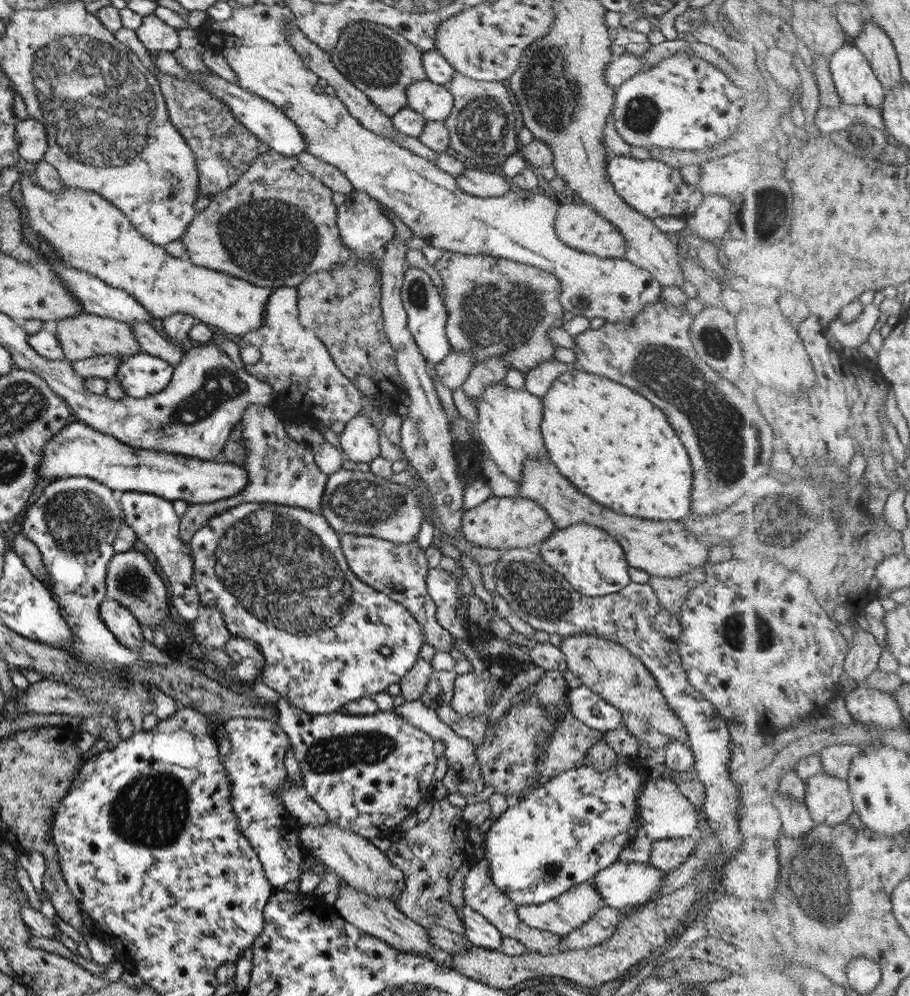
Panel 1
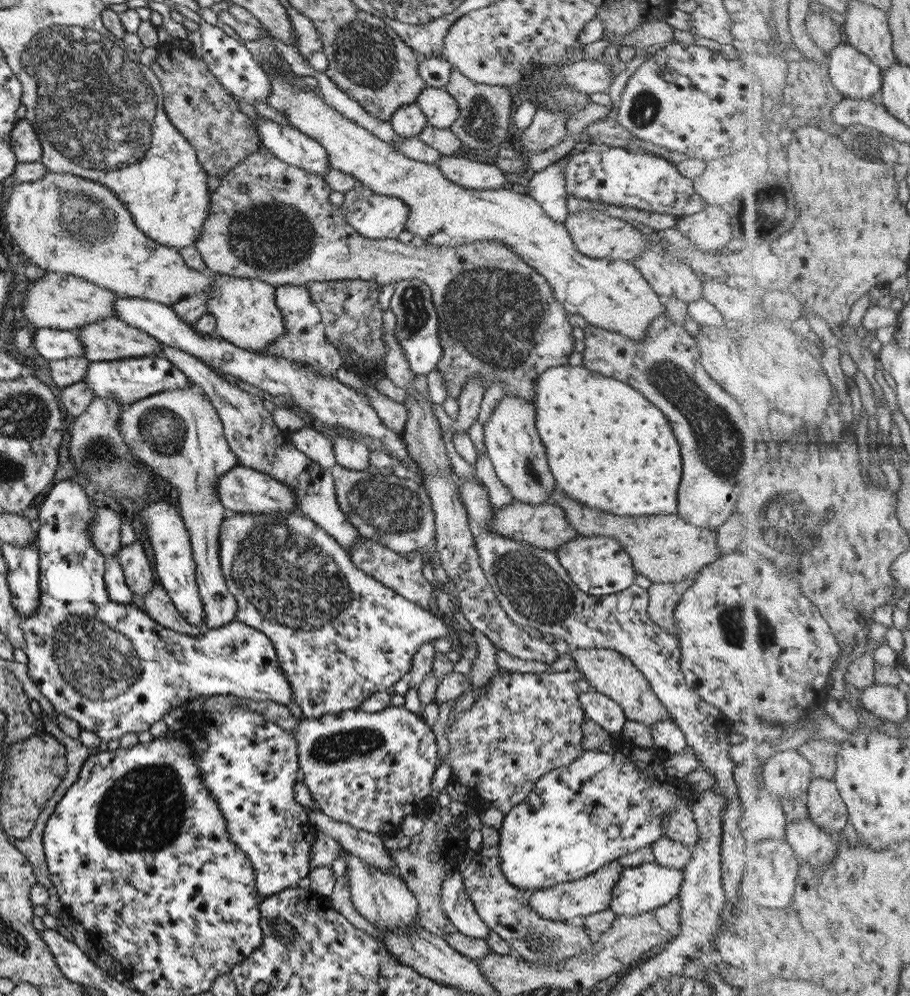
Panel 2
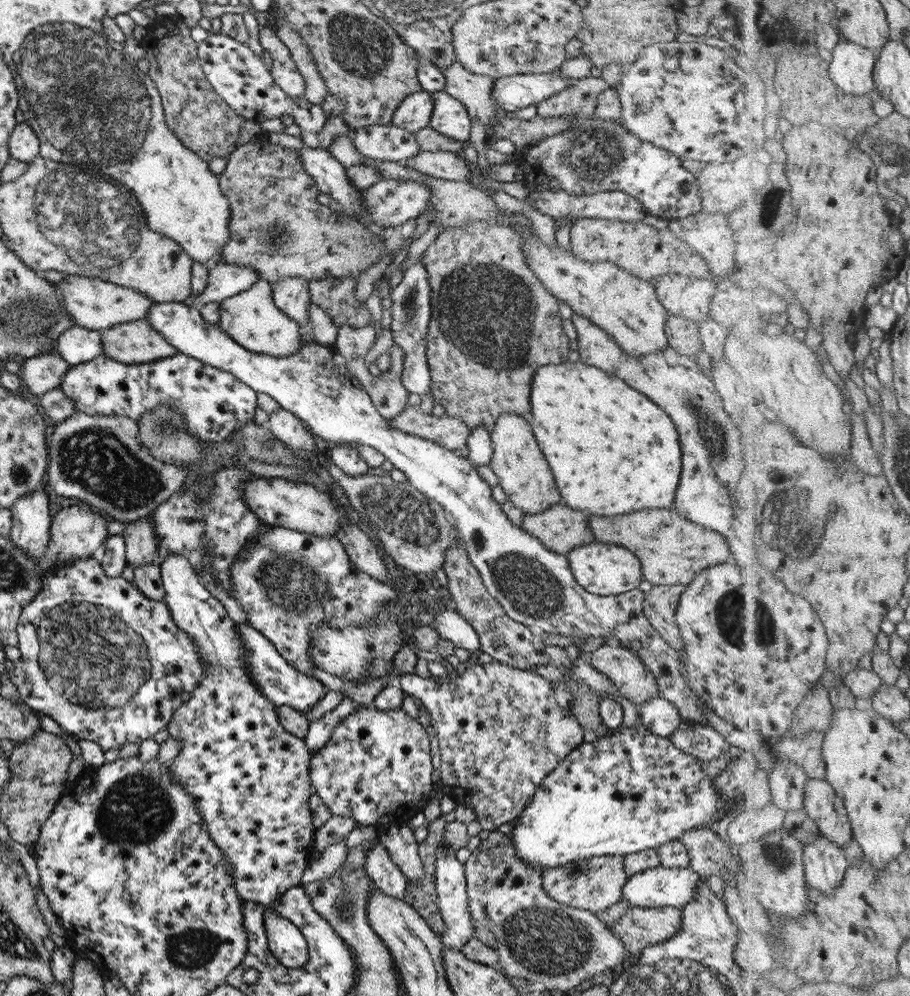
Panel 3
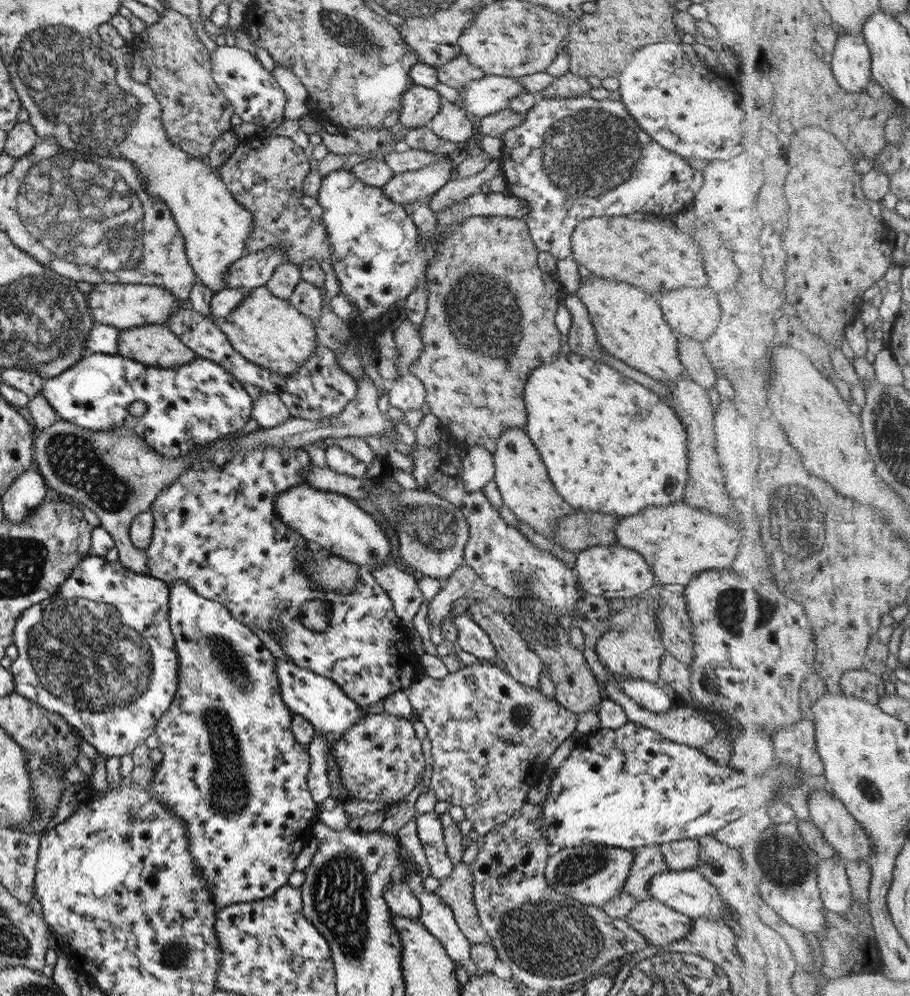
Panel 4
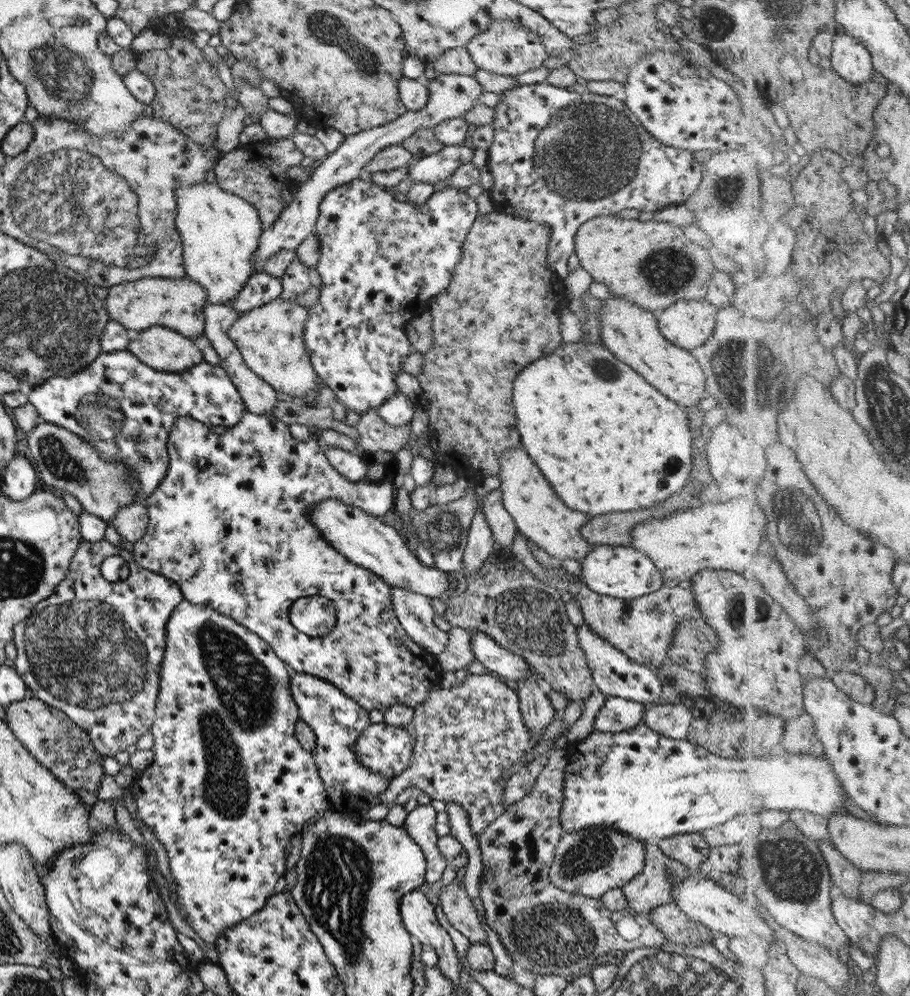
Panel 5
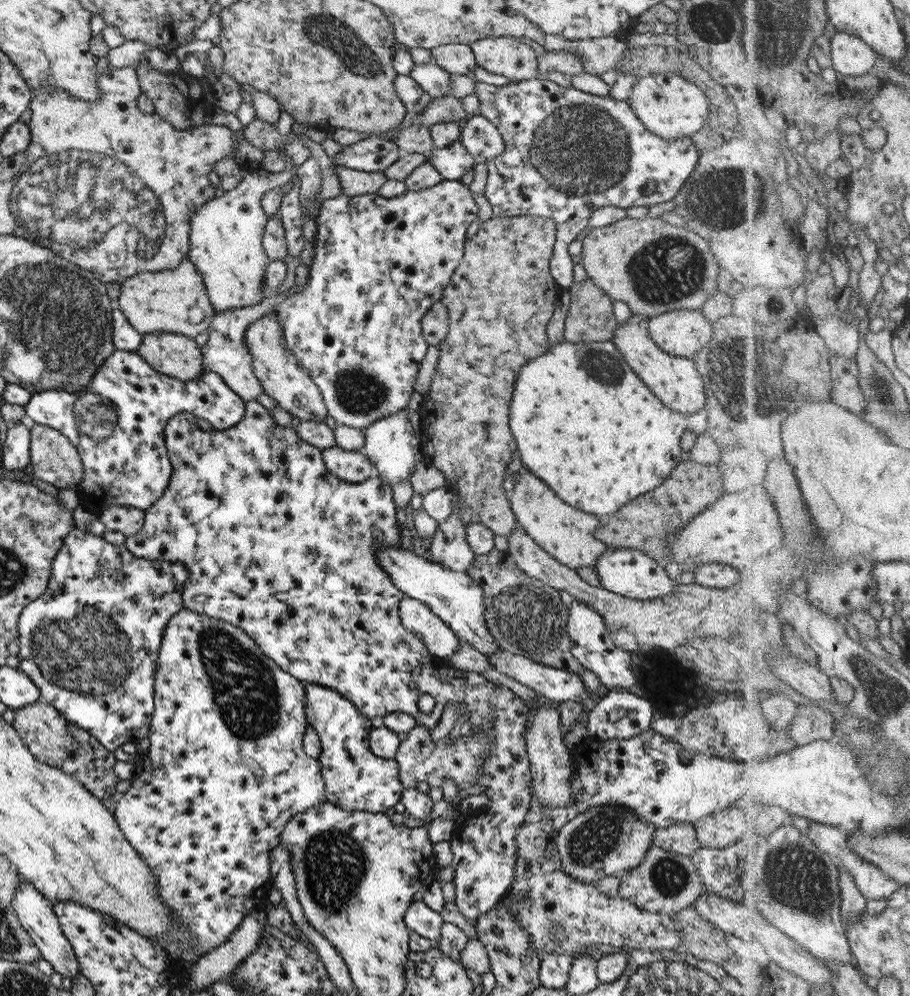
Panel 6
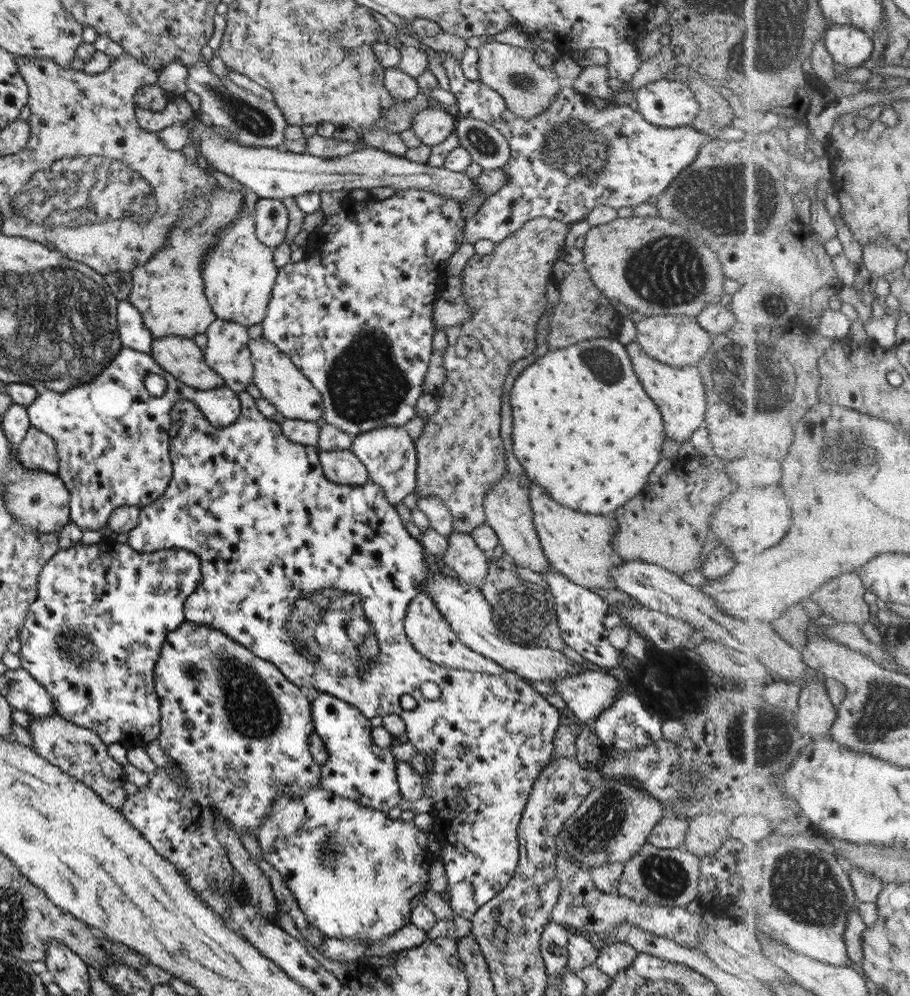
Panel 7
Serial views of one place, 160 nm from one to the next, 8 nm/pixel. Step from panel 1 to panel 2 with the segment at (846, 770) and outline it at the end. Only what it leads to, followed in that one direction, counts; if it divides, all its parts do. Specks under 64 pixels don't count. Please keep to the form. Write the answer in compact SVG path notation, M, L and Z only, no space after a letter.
M810 738L797 749L796 753L811 761L815 777L835 779L840 748L842 744L833 738Z

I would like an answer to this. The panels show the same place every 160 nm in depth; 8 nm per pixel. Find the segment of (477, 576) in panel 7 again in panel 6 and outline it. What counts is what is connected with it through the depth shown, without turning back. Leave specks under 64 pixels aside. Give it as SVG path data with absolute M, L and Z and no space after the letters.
M455 494L452 498L451 504L452 512L449 513L449 516L441 522L436 523L436 529L430 536L431 542L429 550L431 552L431 556L433 556L434 563L438 563L448 570L453 570L453 572L465 573L472 564L475 556L467 544L464 533L465 526L460 521L459 516L457 516L458 498L455 497Z

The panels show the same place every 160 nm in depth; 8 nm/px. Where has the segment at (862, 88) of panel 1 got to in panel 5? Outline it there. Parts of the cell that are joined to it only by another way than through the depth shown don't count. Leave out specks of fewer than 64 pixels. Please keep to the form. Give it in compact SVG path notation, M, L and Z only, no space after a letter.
M846 32L834 37L831 66L852 87L871 81L876 71L869 49Z

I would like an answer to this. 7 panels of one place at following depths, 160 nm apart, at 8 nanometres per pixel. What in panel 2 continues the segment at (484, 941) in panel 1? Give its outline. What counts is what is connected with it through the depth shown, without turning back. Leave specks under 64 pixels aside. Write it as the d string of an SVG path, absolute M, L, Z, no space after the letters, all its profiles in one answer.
M454 867L441 887L441 908L449 922L465 936L485 940L488 926L479 918L470 898L465 894L459 871Z

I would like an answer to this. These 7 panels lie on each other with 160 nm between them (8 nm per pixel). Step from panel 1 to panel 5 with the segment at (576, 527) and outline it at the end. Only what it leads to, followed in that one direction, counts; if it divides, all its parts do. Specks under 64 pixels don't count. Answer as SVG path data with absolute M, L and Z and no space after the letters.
M596 545L580 561L580 580L587 589L602 596L633 599L651 594L663 587L663 577L646 554L631 546Z

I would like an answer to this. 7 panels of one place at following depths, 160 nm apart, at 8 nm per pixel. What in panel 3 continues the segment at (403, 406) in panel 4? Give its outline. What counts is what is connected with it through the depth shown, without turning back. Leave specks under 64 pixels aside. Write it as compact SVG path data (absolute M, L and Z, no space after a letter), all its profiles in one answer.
M422 255L417 259L418 261L411 263L405 269L399 284L389 295L391 300L390 329L392 344L396 344L404 351L400 383L408 393L422 396L430 390L425 332L427 332L427 324L431 316L431 306L429 305L430 286L427 284L427 273L422 265Z

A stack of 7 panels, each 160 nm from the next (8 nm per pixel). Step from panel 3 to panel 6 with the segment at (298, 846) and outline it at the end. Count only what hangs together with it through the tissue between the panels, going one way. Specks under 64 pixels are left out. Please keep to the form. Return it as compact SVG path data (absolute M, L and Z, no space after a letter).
M183 608L172 617L163 630L156 658L152 695L154 709L146 734L149 746L143 755L143 770L135 774L135 779L131 779L130 787L118 799L113 815L127 843L137 851L156 878L158 896L174 912L176 922L184 926L186 932L182 936L188 942L192 942L192 946L196 946L177 946L173 941L167 941L166 950L170 955L179 956L193 964L201 955L223 944L230 934L237 930L242 918L254 908L264 905L267 889L271 886L268 852L278 845L277 837L281 835L283 826L291 817L325 802L326 796L318 759L311 758L302 749L304 728L308 725L303 713L303 684L267 658L253 640L237 626Z

